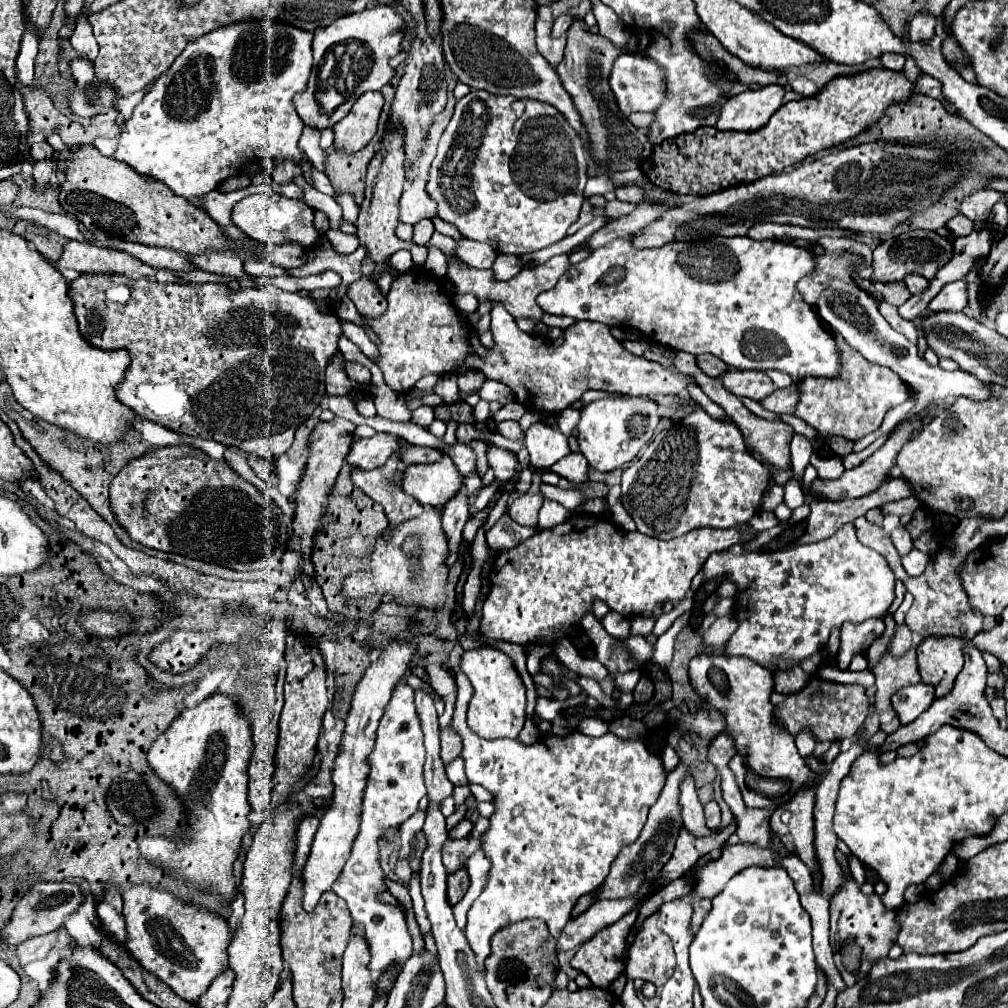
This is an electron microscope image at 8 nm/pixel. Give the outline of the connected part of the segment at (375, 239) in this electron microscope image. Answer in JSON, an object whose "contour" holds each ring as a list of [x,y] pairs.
{"contour":[[[399,130],[387,132],[381,140],[381,148],[371,158],[371,164],[367,166],[367,178],[365,178],[365,200],[361,204],[359,216],[355,220],[357,226],[357,238],[361,246],[369,250],[369,258],[377,264],[383,264],[391,254],[397,250],[406,249],[411,252],[412,260],[416,265],[423,265],[428,256],[428,248],[419,246],[411,241],[399,240],[395,236],[395,228],[399,224],[399,198],[403,192],[405,182],[405,154],[403,154],[403,136],[399,136]]]}

